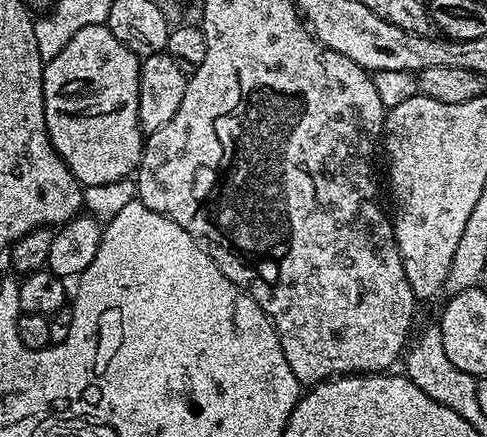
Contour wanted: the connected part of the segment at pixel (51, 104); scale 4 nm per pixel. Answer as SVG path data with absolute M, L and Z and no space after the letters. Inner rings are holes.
M89 24L82 30L76 30L72 34L72 39L68 41L68 46L56 54L56 58L45 61L42 70L42 93L44 94L44 118L46 119L46 129L50 135L50 142L58 151L59 158L68 166L71 176L77 178L78 183L95 190L101 190L105 184L114 184L117 180L122 180L126 175L133 173L142 160L142 146L144 143L144 133L140 122L140 70L142 69L140 57L137 52L120 40L106 24Z

